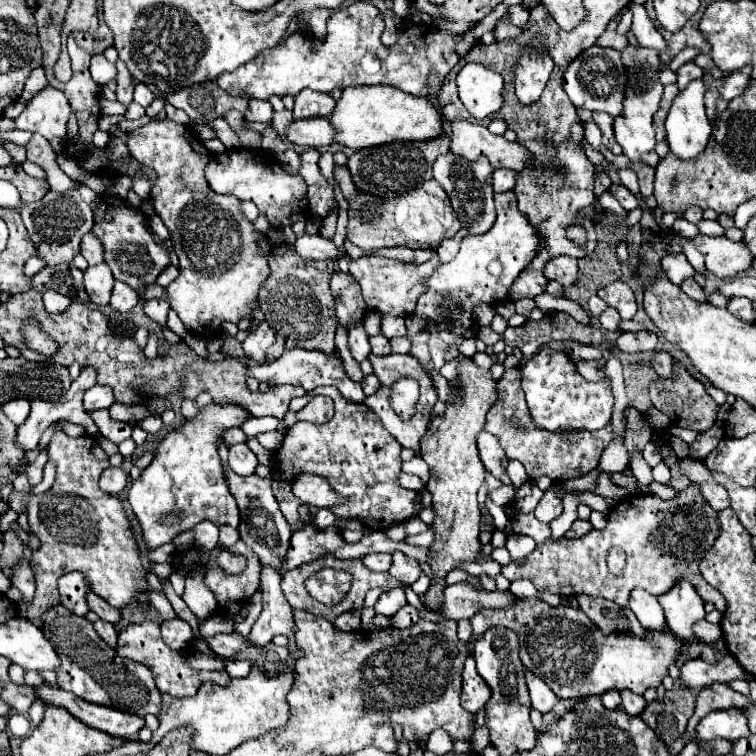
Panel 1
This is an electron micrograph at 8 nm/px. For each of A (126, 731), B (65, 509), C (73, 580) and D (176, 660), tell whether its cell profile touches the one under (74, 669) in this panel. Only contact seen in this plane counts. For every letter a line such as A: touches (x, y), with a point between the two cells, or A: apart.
A: touches (100, 705)
B: touches (48, 609)
C: touches (70, 610)
D: touches (144, 665)

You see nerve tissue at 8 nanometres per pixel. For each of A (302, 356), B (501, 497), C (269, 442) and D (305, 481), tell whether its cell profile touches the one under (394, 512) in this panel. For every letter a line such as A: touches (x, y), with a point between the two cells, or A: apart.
A: touches (338, 391)
B: apart
C: touches (281, 443)
D: touches (327, 482)

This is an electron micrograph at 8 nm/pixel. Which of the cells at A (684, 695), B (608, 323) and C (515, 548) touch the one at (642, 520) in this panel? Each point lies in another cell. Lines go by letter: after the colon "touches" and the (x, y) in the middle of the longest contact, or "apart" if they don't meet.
A: apart
B: apart
C: touches (526, 555)

